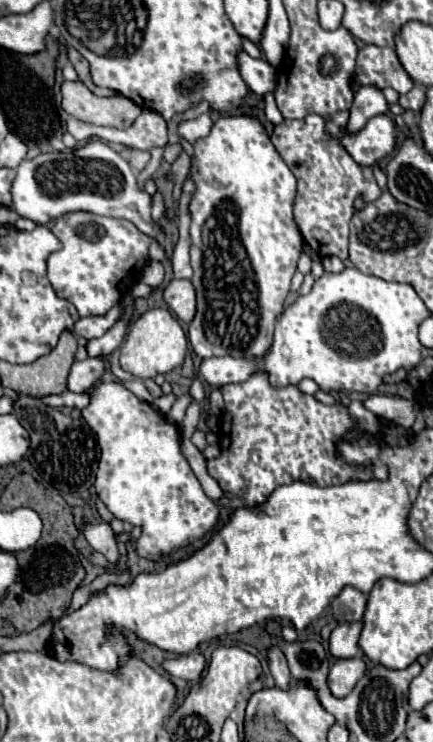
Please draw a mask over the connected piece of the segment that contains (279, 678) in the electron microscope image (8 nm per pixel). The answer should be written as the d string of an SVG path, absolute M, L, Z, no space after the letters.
M276 643L268 647L268 665L270 665L270 673L276 681L276 685L280 689L288 689L290 669L288 669L288 663L286 663L286 657L284 657L282 649Z

